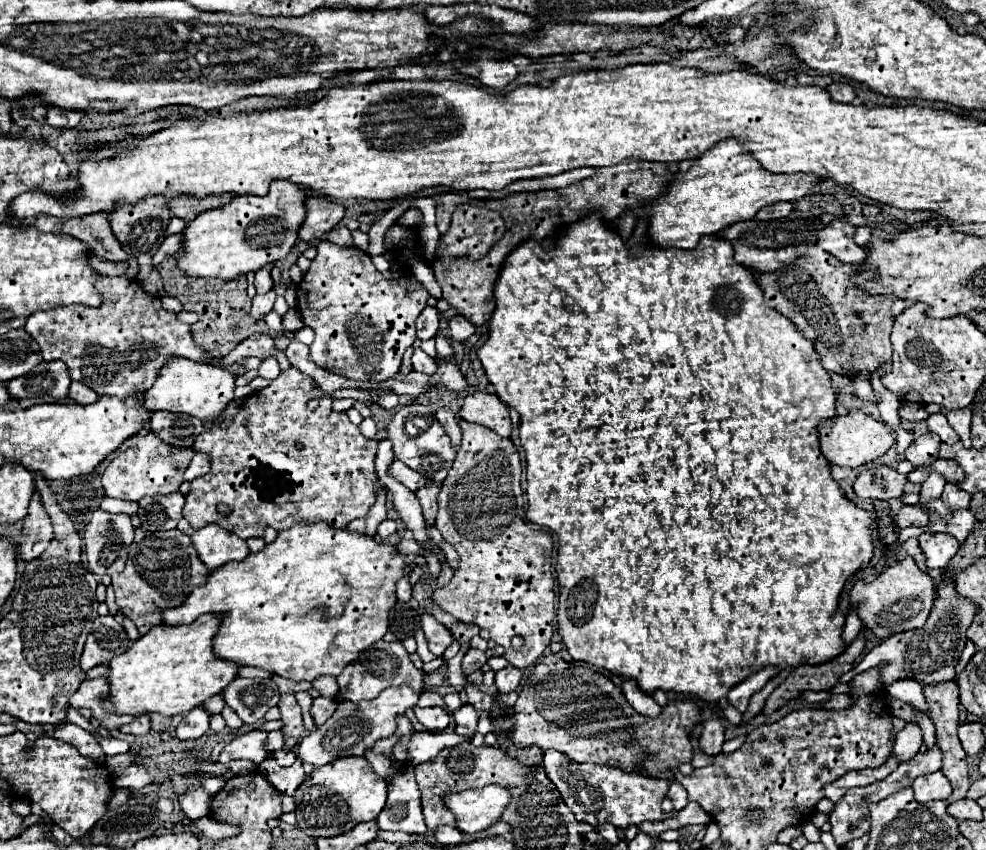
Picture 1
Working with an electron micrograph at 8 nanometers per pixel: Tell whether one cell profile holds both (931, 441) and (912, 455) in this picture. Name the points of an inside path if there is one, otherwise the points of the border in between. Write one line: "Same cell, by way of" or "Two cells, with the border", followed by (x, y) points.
Same cell, by way of (922, 449)

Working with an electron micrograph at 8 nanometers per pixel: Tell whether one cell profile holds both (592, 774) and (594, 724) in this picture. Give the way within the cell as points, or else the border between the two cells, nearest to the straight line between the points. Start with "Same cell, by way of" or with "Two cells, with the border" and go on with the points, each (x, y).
Two cells, with the border (543, 750), (555, 749), (578, 763), (605, 765), (622, 769), (622, 771), (639, 773), (644, 777), (657, 778)

